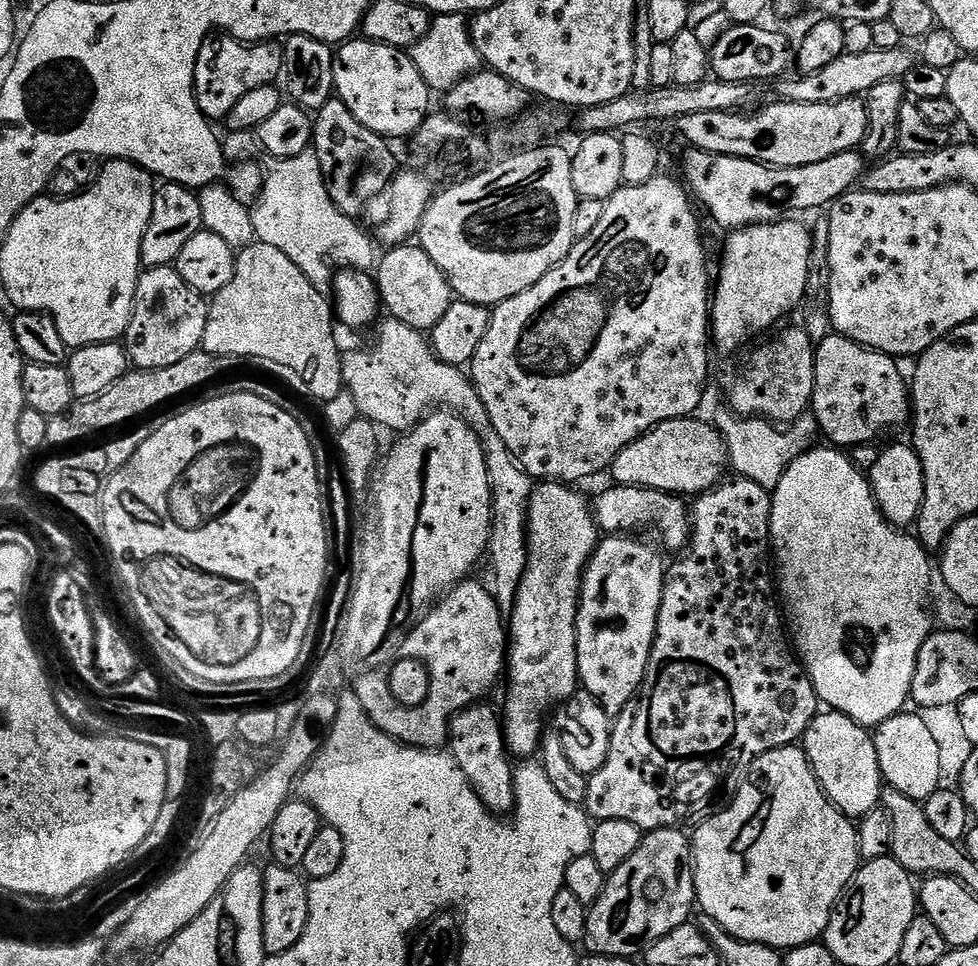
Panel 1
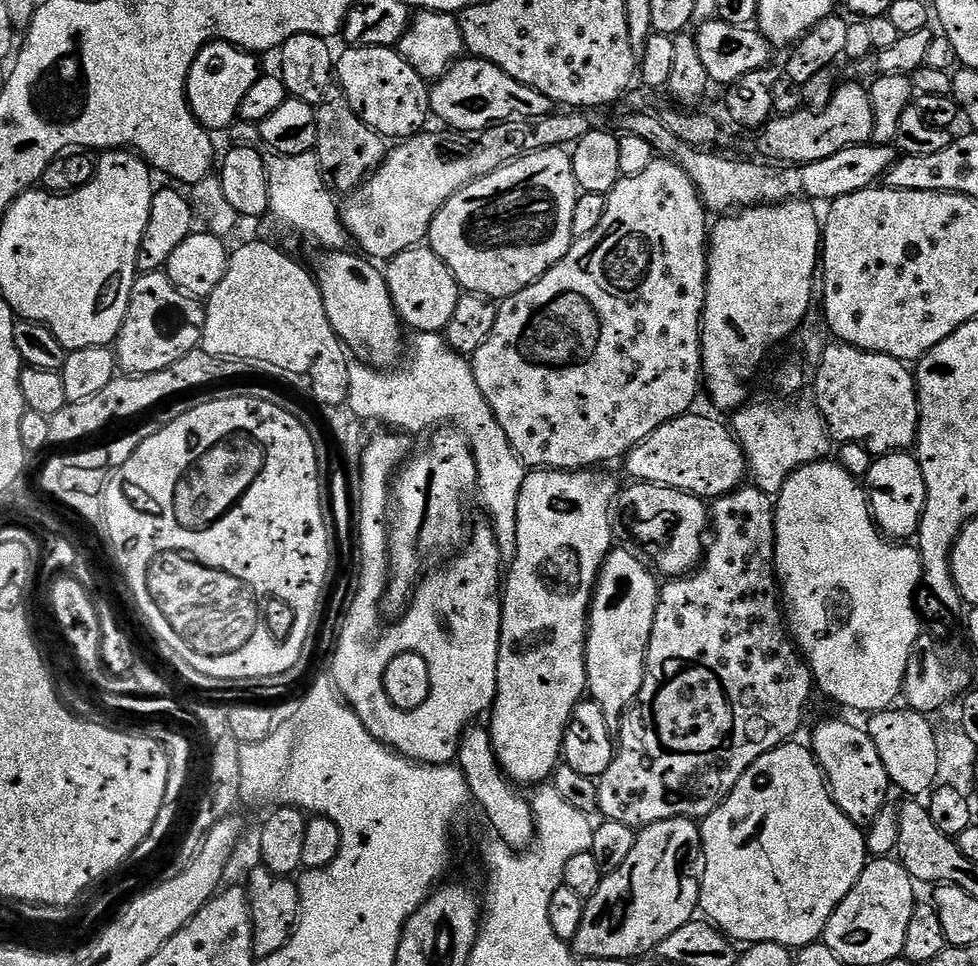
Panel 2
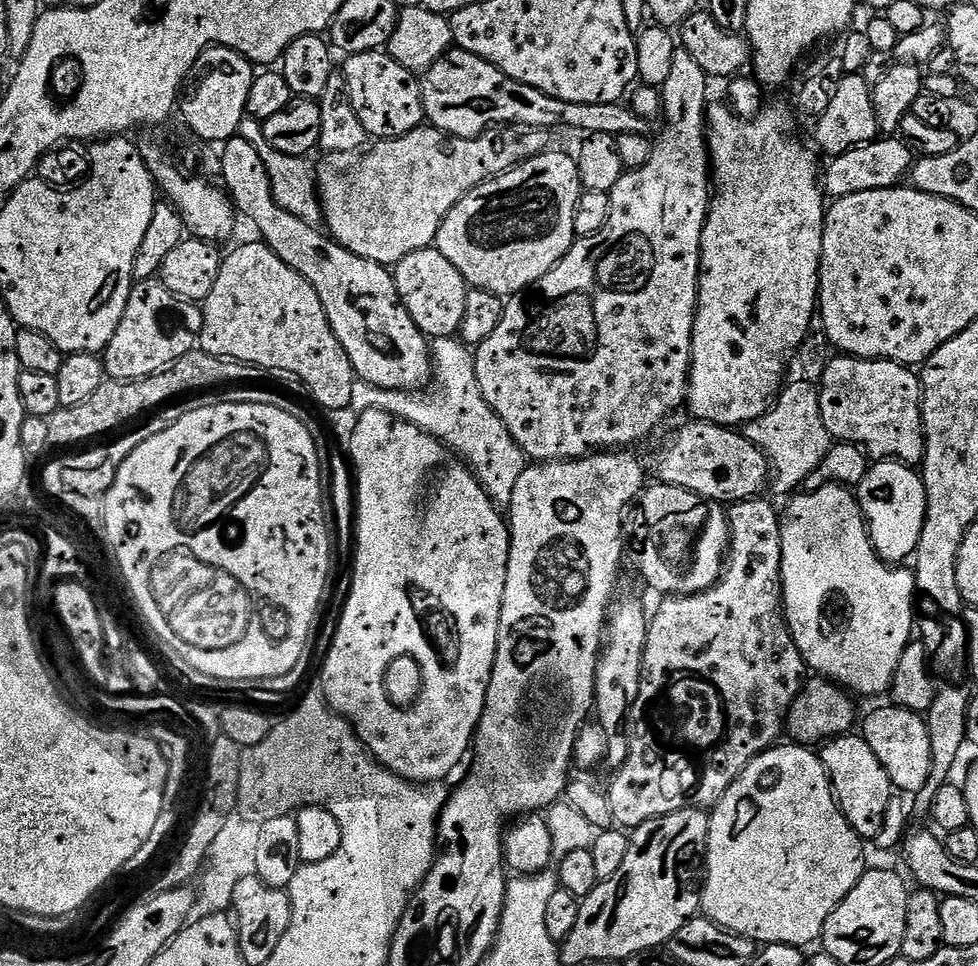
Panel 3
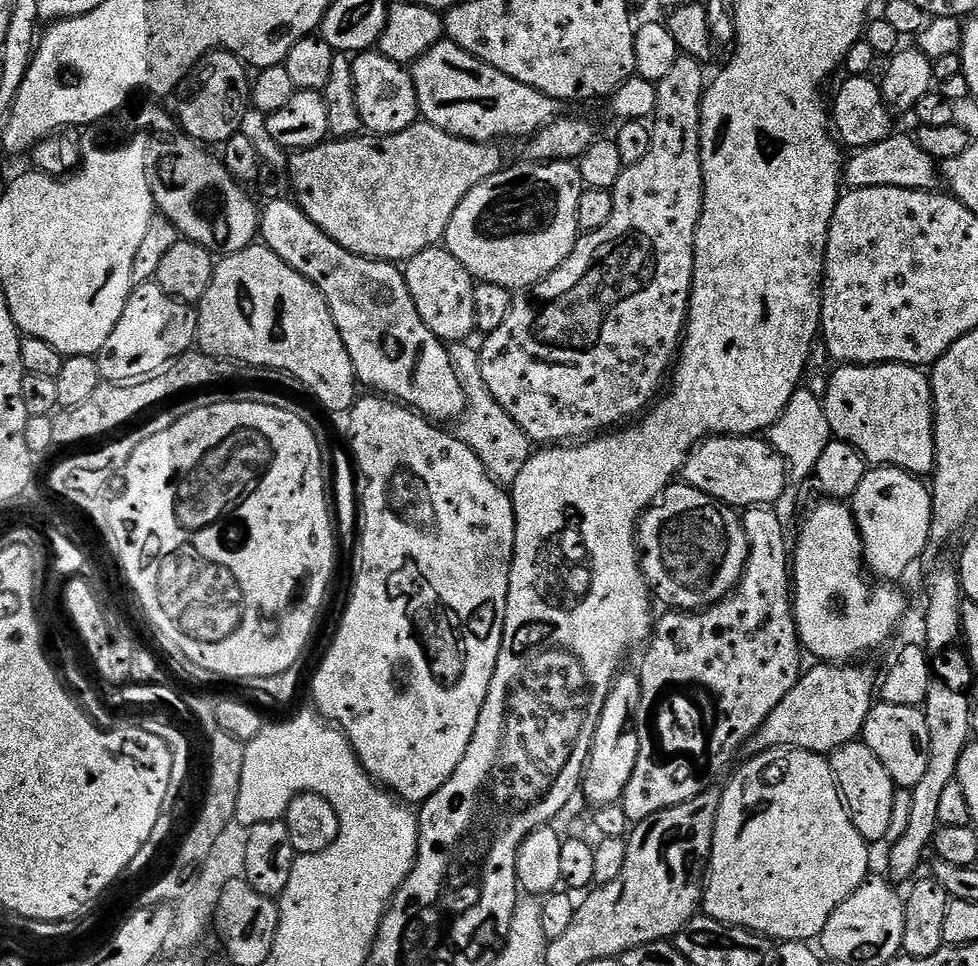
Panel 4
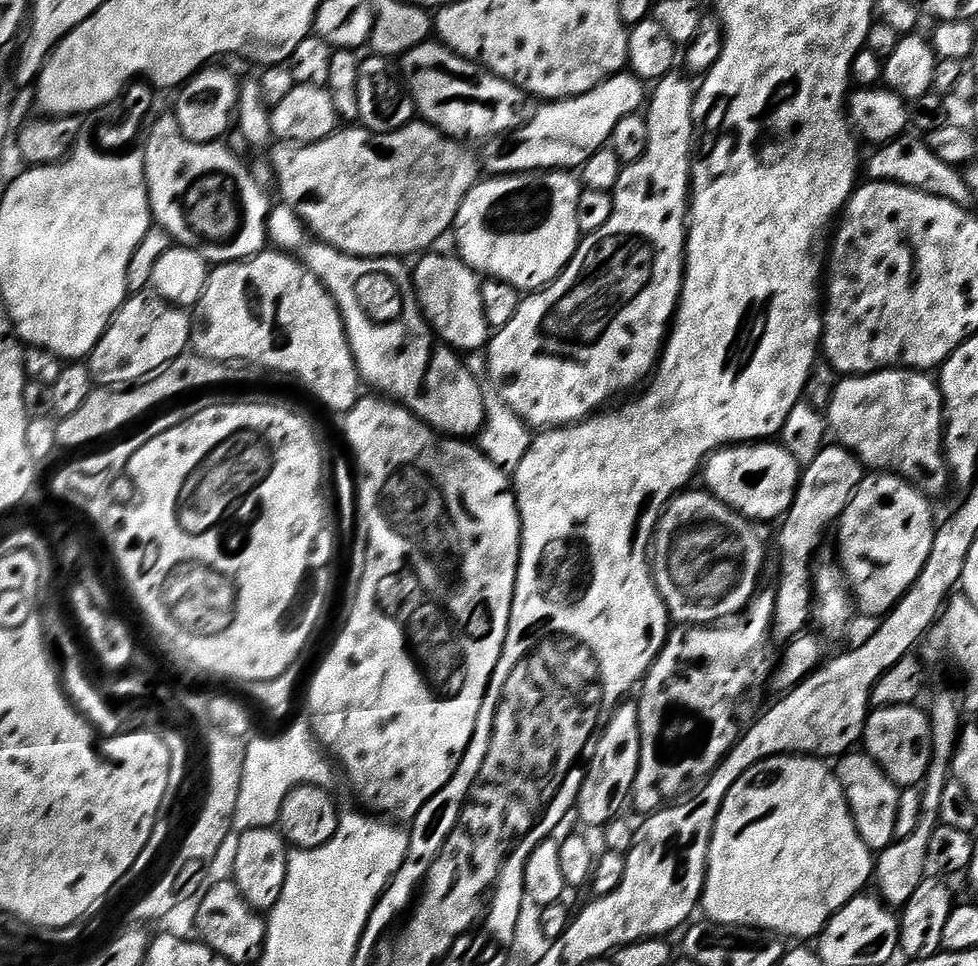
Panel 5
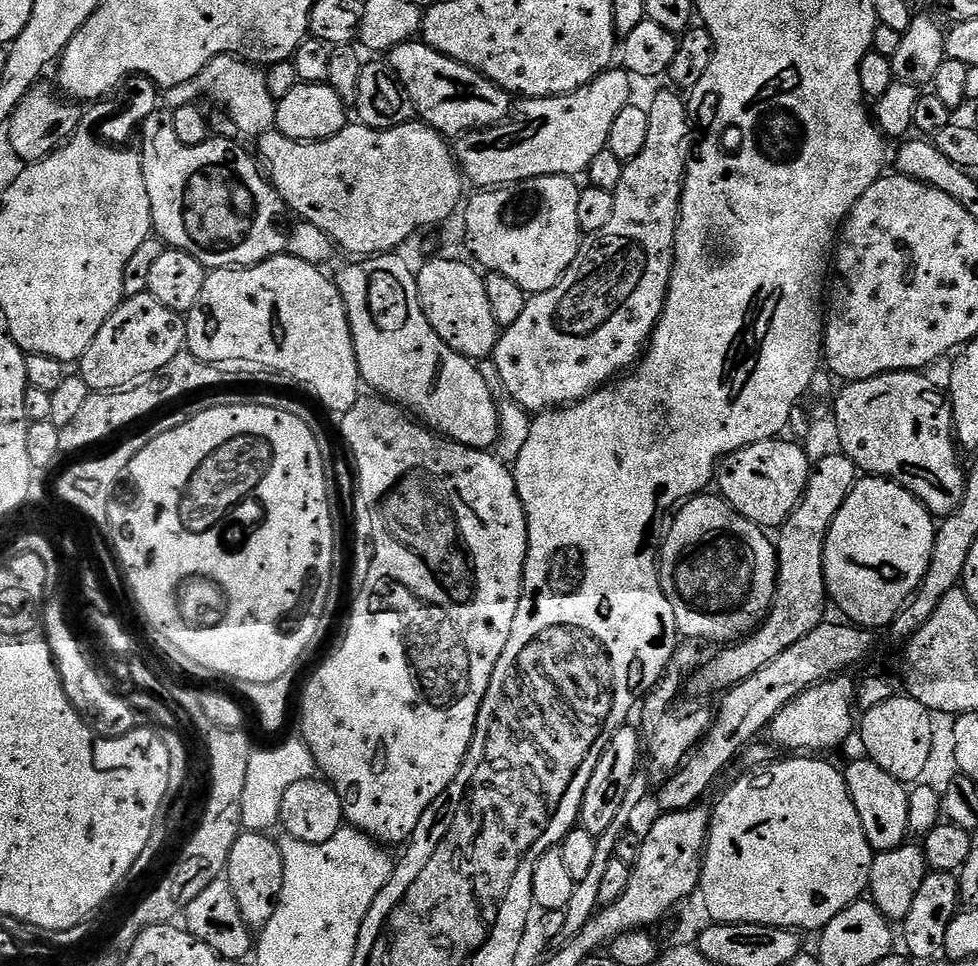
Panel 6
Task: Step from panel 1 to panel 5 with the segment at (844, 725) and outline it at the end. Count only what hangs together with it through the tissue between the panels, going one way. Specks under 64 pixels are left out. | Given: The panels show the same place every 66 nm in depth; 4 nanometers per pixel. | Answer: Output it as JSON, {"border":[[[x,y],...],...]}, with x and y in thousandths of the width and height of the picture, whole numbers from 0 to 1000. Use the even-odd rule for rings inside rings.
{"border":[[[872,776],[854,788],[853,798],[859,807],[865,830],[869,834],[869,843],[873,847],[873,855],[877,855],[877,863],[881,863],[881,872],[894,884],[899,884],[915,874],[916,856],[918,855],[918,830],[921,815],[915,812],[898,793],[893,783],[882,776]]]}

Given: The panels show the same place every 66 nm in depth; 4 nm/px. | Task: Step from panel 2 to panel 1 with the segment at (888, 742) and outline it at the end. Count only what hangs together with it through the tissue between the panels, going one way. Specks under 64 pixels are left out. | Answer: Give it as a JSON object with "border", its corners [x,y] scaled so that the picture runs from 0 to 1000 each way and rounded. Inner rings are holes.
{"border":[[[933,735],[919,737],[914,743],[906,743],[894,755],[894,765],[898,776],[898,793],[904,802],[907,815],[944,830],[961,817],[959,799],[959,771],[955,768],[950,753]]]}

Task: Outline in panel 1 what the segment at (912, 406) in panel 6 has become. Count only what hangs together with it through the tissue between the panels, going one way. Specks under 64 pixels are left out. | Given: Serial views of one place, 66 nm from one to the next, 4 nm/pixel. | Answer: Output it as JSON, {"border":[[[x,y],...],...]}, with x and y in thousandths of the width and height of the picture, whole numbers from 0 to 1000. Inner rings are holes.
{"border":[[[852,346],[834,356],[834,390],[832,391],[832,408],[828,427],[834,432],[835,441],[842,454],[867,466],[872,462],[883,462],[895,451],[916,443],[927,436],[930,431],[930,402],[926,389],[920,386],[920,381],[913,370],[904,364],[895,364],[892,360],[883,360],[867,352],[861,347]]]}

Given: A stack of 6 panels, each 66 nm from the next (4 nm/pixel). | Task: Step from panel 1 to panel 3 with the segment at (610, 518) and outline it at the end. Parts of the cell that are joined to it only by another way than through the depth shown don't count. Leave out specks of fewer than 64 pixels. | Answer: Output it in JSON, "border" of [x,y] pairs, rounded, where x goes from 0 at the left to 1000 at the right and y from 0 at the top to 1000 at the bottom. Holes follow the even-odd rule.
{"border":[[[674,499],[660,504],[648,522],[644,534],[644,580],[650,583],[658,600],[671,613],[684,617],[709,617],[729,609],[736,601],[746,568],[744,532],[741,523],[718,516],[700,505]]]}

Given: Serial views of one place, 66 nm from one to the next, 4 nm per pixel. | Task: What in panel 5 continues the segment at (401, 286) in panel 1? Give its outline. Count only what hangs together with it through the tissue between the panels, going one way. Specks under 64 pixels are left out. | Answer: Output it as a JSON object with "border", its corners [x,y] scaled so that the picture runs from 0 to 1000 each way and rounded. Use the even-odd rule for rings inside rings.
{"border":[[[434,263],[421,282],[421,295],[425,298],[425,312],[438,331],[443,344],[470,366],[482,366],[498,361],[501,341],[497,321],[493,315],[493,293],[488,282],[473,269],[462,265]]]}

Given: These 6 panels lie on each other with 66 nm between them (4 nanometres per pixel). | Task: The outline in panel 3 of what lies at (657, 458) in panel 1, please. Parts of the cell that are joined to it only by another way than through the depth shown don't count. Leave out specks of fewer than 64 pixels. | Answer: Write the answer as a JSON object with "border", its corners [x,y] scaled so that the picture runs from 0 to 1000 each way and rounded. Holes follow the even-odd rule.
{"border":[[[709,434],[687,451],[687,457],[675,468],[670,496],[677,501],[688,501],[706,507],[723,518],[747,524],[755,518],[768,518],[786,504],[787,481],[780,466],[761,451],[760,446],[723,439]]]}

